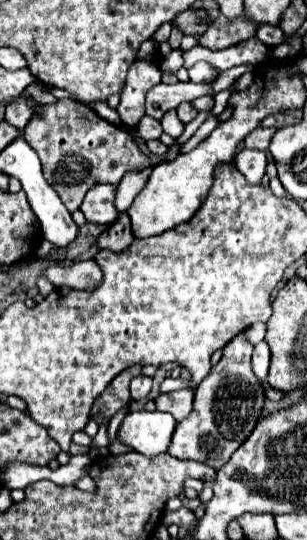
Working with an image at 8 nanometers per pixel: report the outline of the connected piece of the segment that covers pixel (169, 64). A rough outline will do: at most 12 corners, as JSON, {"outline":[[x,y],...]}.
{"outline":[[172,50],[162,60],[160,68],[174,74],[182,68],[182,50]]}

